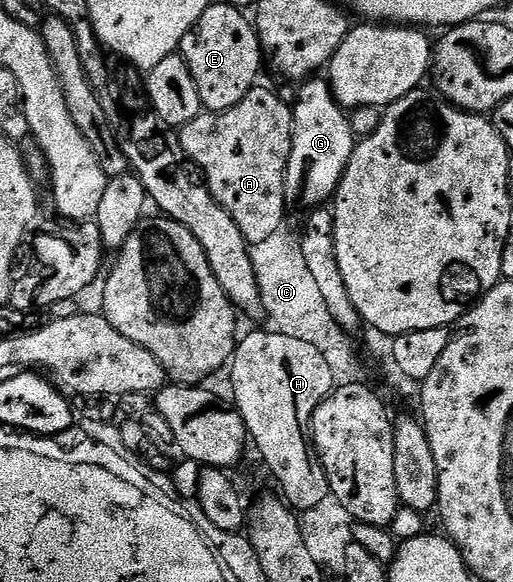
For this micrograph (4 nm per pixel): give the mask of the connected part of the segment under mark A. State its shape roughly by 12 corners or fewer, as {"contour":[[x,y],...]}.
{"contour":[[263,85],[178,131],[247,243],[286,219],[294,113]]}

